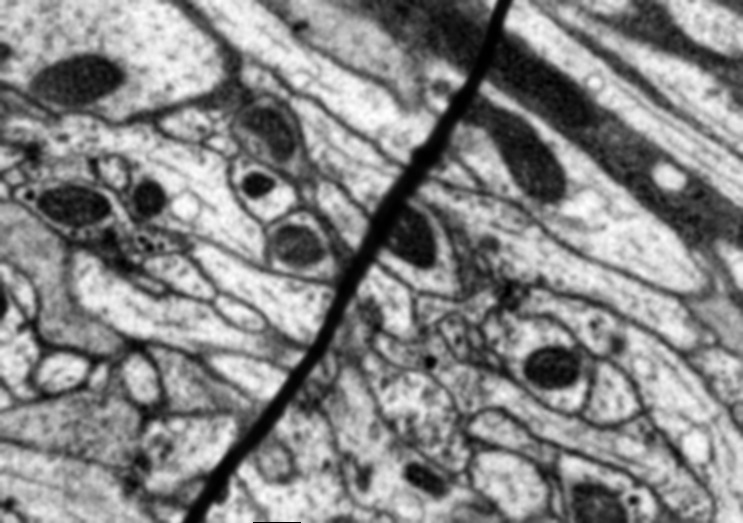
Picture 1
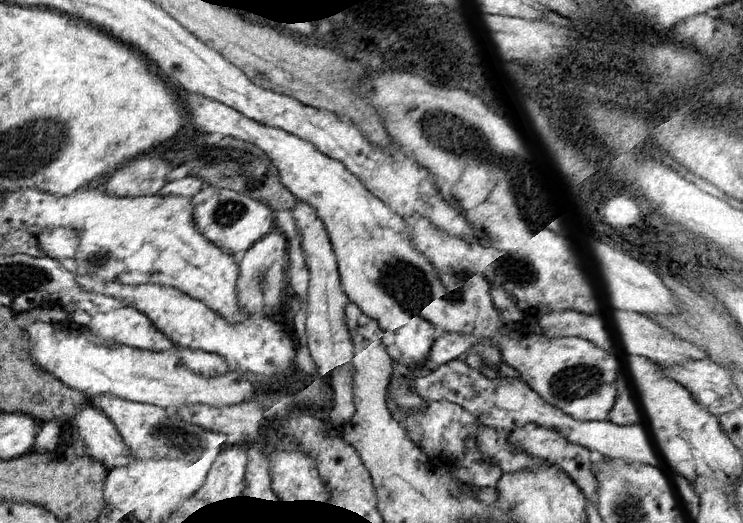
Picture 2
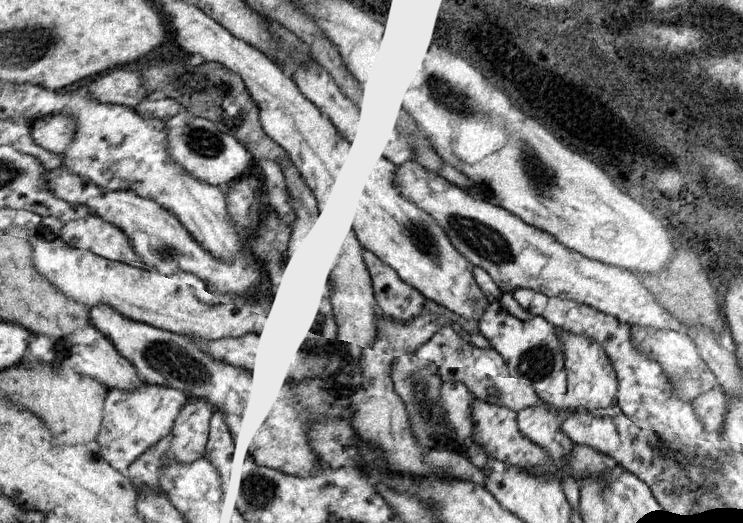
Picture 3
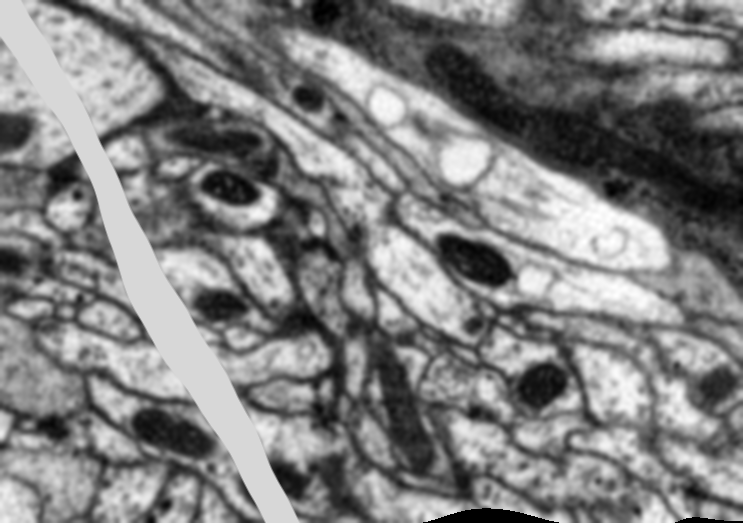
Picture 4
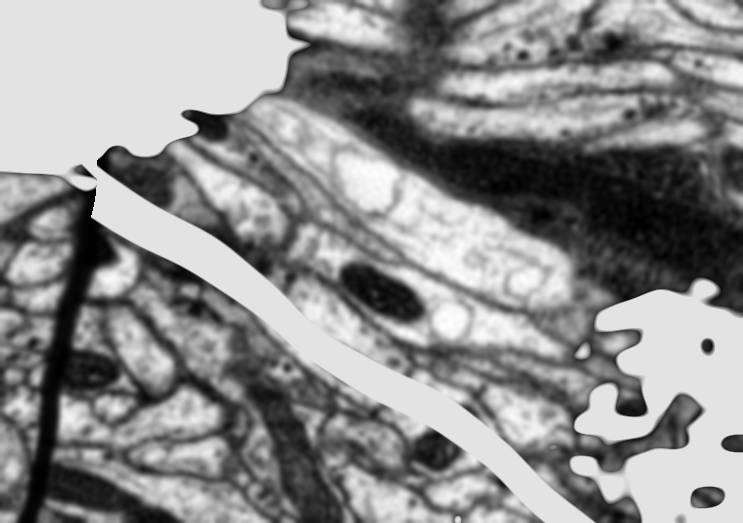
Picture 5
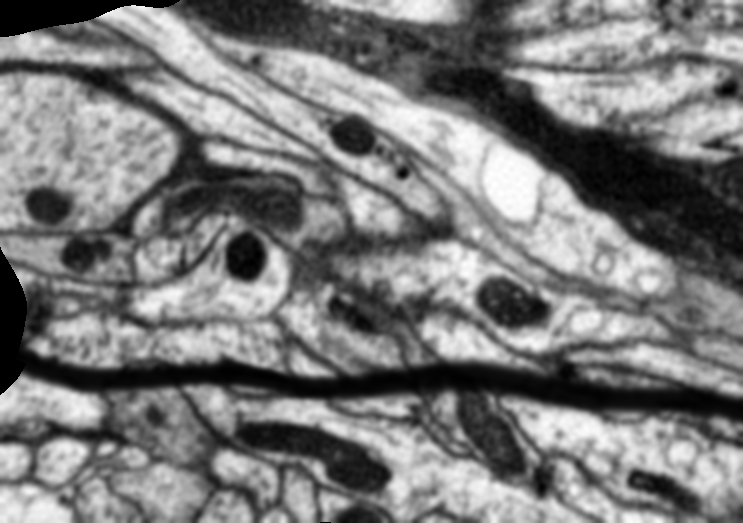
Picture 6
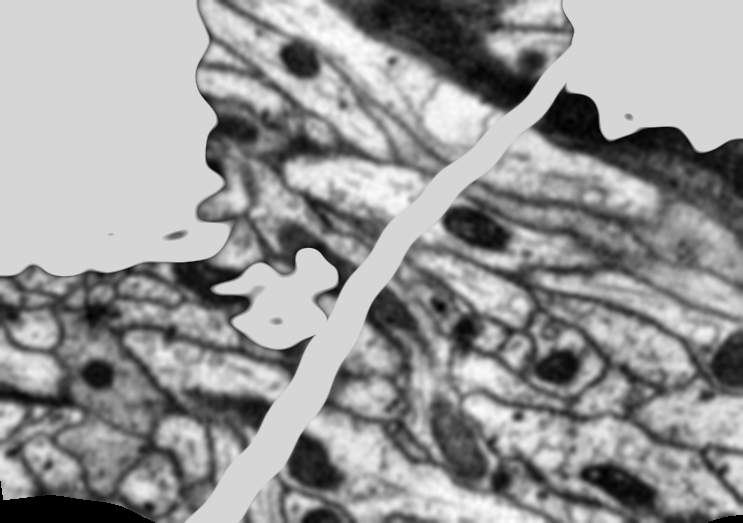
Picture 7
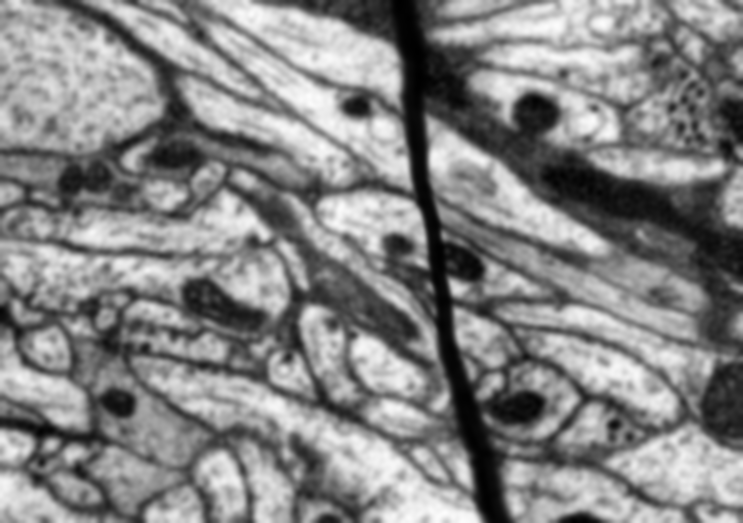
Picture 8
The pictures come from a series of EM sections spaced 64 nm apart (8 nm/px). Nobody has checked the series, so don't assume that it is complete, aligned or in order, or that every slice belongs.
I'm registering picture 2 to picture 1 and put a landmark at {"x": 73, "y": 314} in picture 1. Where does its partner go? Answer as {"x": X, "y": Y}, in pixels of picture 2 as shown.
{"x": 20, "y": 373}

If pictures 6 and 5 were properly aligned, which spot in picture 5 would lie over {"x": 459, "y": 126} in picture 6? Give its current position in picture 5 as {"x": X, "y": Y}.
{"x": 308, "y": 121}

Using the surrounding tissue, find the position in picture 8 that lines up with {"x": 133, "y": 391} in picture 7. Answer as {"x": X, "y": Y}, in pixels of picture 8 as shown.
{"x": 157, "y": 419}

